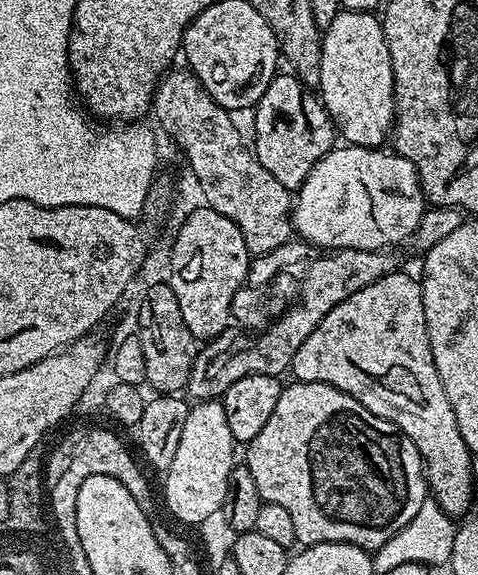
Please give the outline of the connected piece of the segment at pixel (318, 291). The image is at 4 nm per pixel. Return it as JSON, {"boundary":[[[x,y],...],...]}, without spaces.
{"boundary":[[[289,241],[284,243],[278,249],[274,249],[265,255],[257,255],[251,260],[248,269],[248,278],[246,285],[238,289],[238,293],[234,293],[234,301],[232,302],[232,314],[234,316],[234,325],[229,326],[227,331],[223,331],[217,339],[205,342],[203,346],[197,350],[196,360],[190,369],[190,377],[188,378],[187,394],[193,400],[203,401],[205,399],[220,399],[226,393],[226,389],[230,389],[230,385],[234,385],[234,381],[242,381],[242,377],[247,375],[274,375],[283,376],[283,371],[287,372],[292,365],[294,353],[298,353],[298,349],[302,345],[302,341],[306,341],[306,337],[310,337],[310,333],[314,333],[314,329],[322,321],[322,317],[326,317],[326,313],[330,313],[330,309],[334,309],[342,301],[346,301],[346,297],[350,297],[354,293],[358,293],[358,289],[366,289],[366,285],[370,285],[374,281],[378,281],[383,275],[393,274],[397,270],[396,259],[392,256],[391,250],[382,251],[363,251],[362,249],[342,249],[341,251],[324,250],[314,247],[310,243],[303,241]]]}

